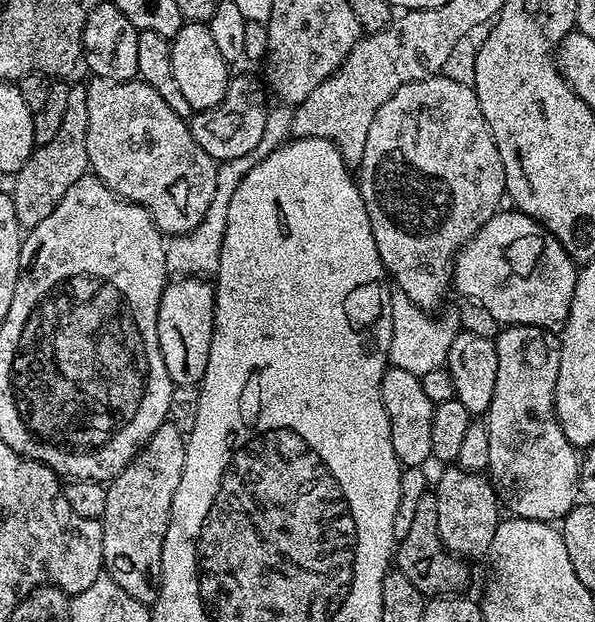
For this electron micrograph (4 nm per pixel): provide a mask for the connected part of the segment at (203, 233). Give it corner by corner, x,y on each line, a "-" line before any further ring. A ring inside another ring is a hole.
276,104
268,108
265,121
265,130
261,141
247,155
239,158
231,158
227,161
220,162
218,173
218,189
214,193
213,202
210,204
210,209
207,212
207,217
202,224
196,227
197,237
193,239
191,247
191,257
195,263
203,263
203,261
213,261
213,257
219,257
220,249
223,246
224,232
227,229
228,207
232,201
232,197
237,191
241,179
245,177
257,165
261,159
267,158
275,149
279,149
284,144
291,133
291,125
293,121
294,108
288,104

